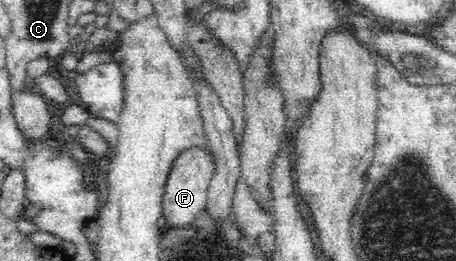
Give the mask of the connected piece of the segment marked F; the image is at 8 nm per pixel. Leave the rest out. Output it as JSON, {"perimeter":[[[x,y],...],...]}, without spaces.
{"perimeter":[[[193,146],[183,151],[173,162],[161,199],[163,228],[191,226],[206,208],[208,188],[216,168],[214,155],[207,146]]]}

